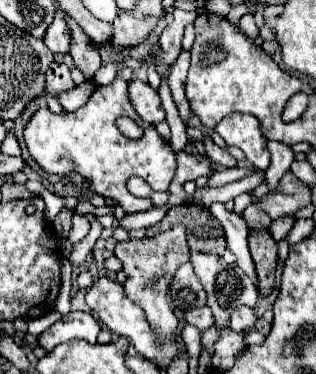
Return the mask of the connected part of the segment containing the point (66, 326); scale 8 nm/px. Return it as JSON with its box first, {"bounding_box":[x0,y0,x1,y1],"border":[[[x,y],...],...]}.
{"bounding_box":[39,311,101,351],"border":[[[71,311],[63,315],[59,323],[53,323],[45,333],[39,335],[39,345],[47,351],[53,351],[57,345],[71,339],[85,339],[89,343],[97,343],[99,331],[101,325],[91,313]]]}

